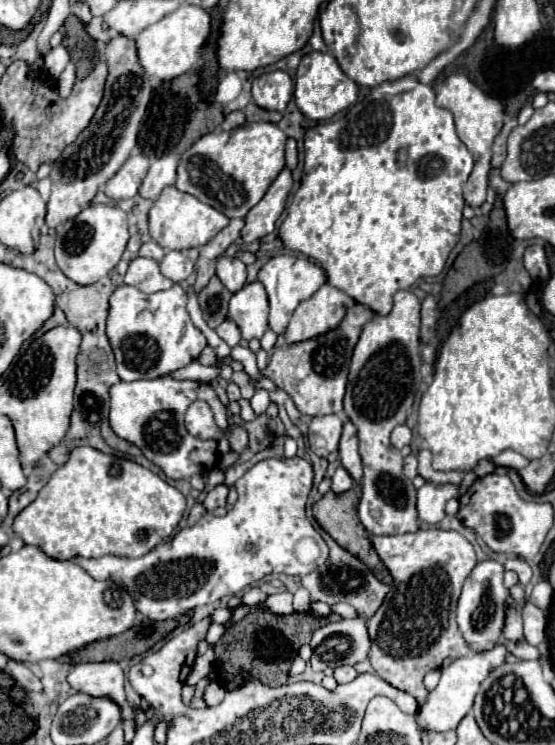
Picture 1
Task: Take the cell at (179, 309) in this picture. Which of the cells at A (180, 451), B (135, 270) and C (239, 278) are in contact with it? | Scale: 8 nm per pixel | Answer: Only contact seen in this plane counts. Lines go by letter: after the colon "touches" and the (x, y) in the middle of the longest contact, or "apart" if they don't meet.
A: touches (144, 378)
B: touches (144, 291)
C: apart

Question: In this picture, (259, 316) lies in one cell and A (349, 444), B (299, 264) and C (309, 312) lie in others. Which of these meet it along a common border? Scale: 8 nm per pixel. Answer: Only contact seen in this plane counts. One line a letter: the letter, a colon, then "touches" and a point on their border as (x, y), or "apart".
A: apart
B: touches (267, 301)
C: apart

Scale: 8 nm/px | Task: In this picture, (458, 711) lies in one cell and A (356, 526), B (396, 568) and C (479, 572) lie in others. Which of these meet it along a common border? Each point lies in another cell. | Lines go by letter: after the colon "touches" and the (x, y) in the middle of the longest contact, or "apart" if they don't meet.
A: apart
B: touches (461, 656)
C: touches (486, 651)

